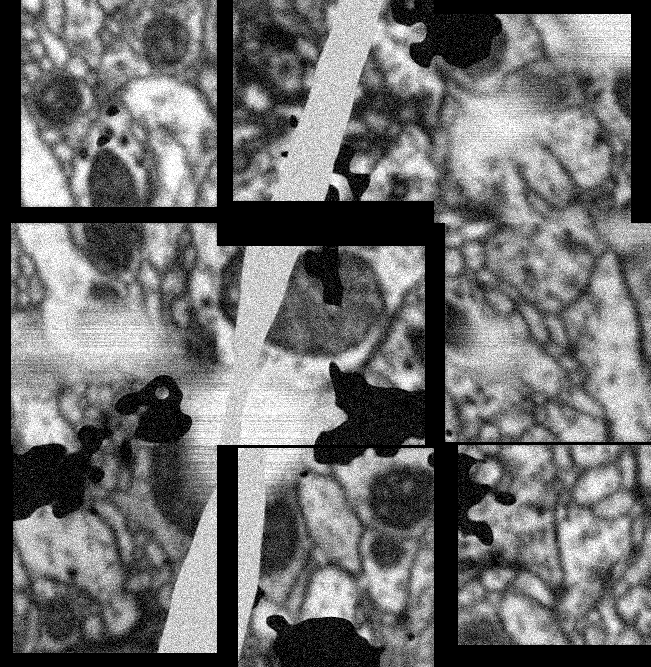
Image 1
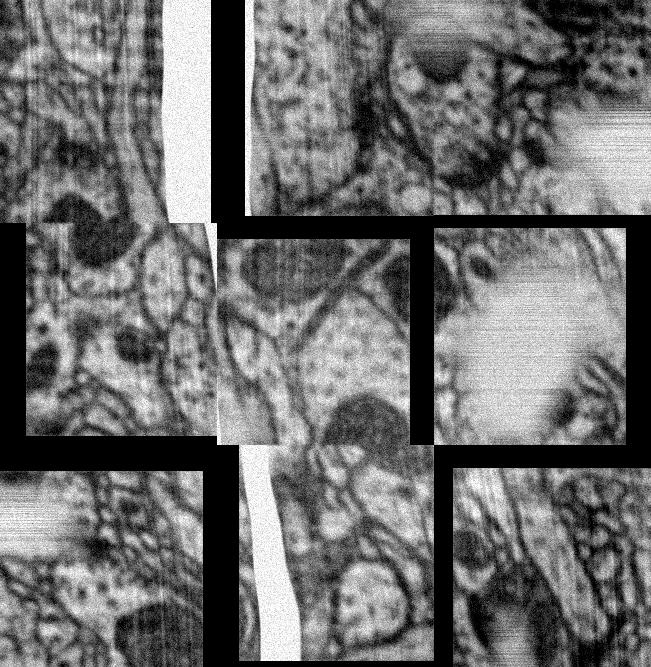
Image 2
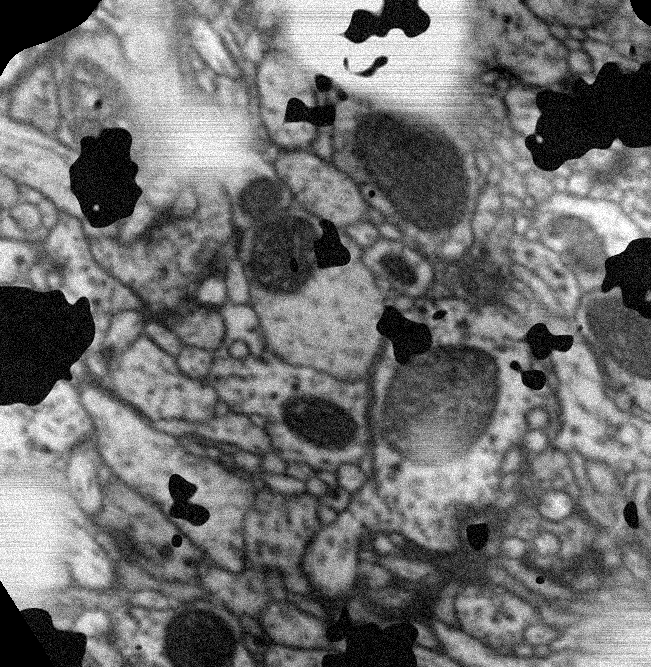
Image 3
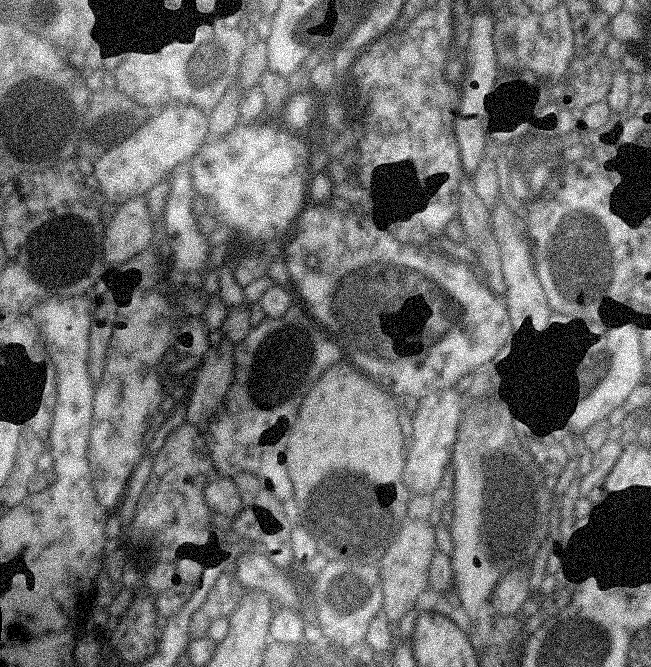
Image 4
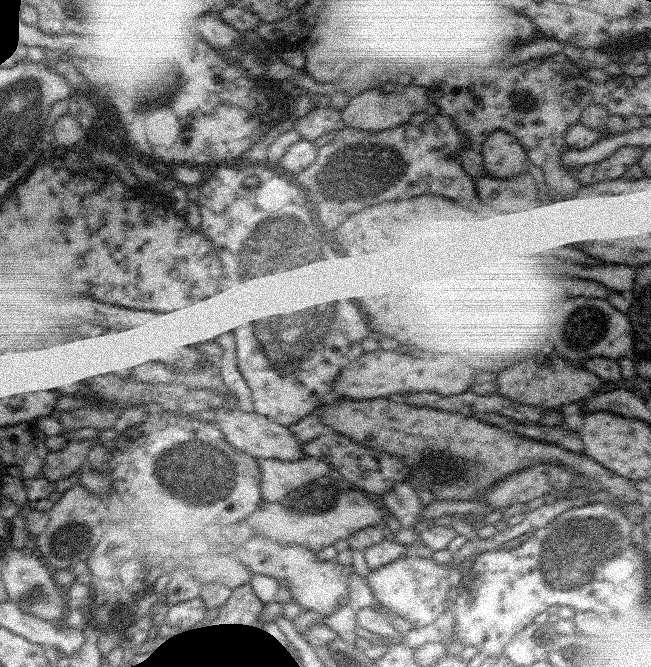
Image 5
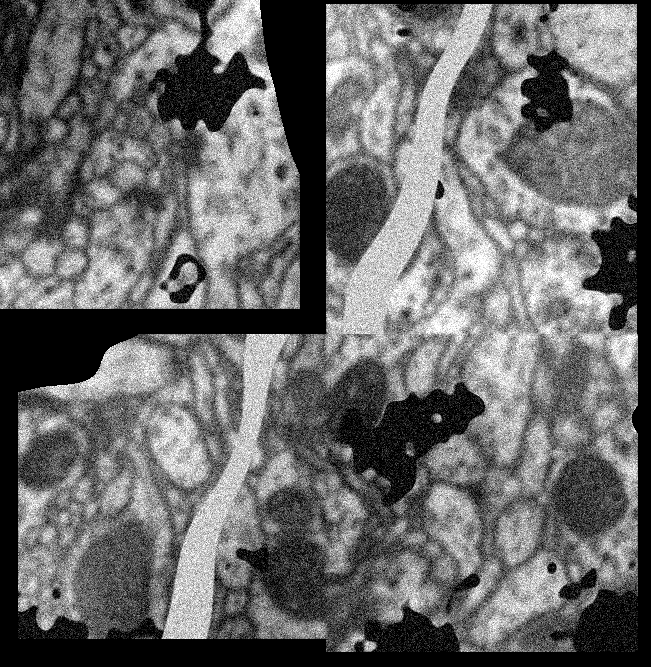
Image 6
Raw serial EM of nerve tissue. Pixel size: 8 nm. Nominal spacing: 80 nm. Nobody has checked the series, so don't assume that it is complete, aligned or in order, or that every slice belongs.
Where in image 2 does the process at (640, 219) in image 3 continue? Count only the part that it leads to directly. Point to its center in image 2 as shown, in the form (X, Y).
(39, 384)

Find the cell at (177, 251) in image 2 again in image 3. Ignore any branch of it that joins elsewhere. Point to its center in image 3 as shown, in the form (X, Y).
(593, 426)

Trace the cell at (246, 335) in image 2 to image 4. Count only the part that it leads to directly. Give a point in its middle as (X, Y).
(434, 421)

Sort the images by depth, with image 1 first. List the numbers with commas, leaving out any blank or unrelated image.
1, 3, 6, 4, 5, 2

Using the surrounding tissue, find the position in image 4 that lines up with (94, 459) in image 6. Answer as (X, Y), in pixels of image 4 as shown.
(532, 645)

